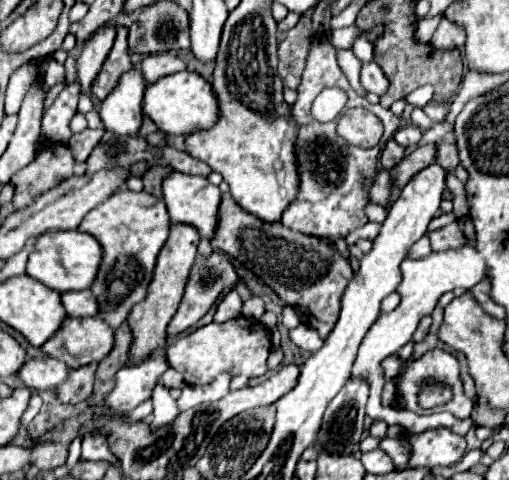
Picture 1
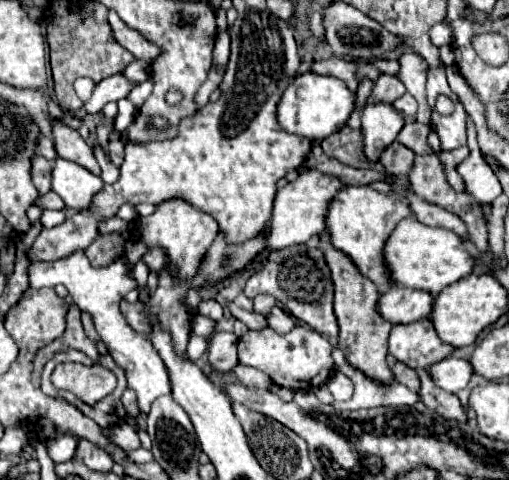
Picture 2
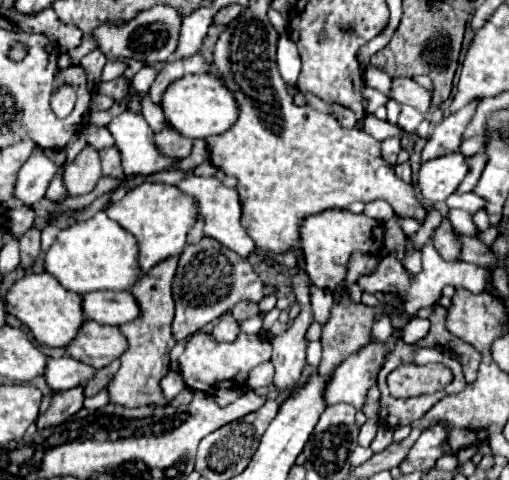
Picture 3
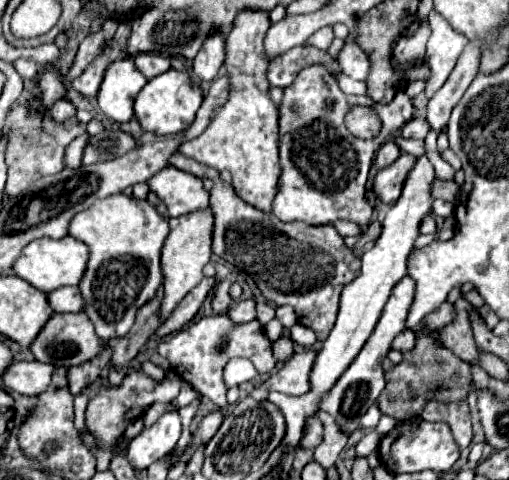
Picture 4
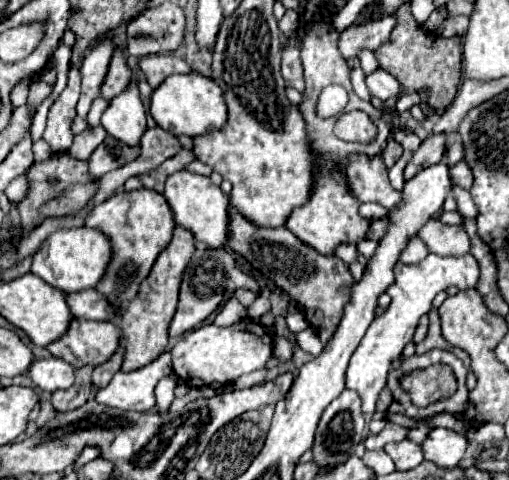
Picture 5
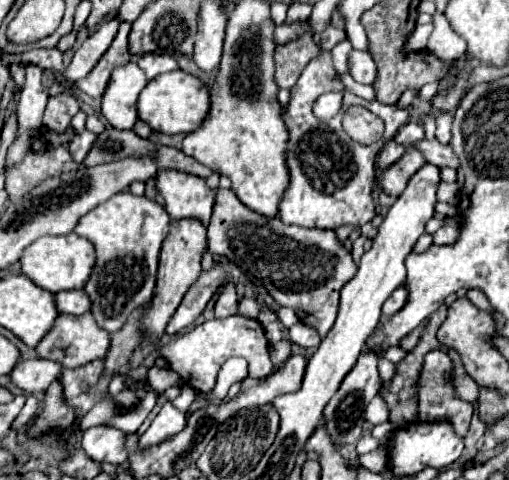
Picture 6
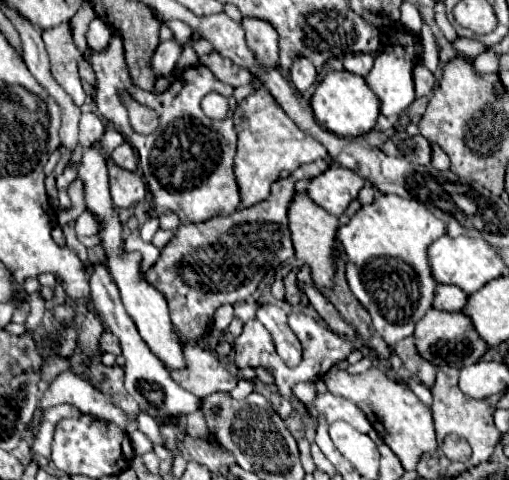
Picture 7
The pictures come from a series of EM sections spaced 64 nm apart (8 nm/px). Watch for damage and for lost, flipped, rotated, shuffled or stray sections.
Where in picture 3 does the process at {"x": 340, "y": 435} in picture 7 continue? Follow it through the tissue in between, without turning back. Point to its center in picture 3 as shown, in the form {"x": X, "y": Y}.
{"x": 172, "y": 386}

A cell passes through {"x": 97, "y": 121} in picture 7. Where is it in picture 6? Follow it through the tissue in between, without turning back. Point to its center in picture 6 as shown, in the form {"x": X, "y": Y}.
{"x": 410, "y": 133}

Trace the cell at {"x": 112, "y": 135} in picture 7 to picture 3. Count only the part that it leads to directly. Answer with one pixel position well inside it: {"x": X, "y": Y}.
{"x": 474, "y": 145}

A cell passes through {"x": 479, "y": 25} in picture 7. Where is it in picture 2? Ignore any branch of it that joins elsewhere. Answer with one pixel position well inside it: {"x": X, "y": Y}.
{"x": 492, "y": 49}

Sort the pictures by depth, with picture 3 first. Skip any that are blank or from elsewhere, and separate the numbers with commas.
3, 2, 5, 1, 6, 4, 7

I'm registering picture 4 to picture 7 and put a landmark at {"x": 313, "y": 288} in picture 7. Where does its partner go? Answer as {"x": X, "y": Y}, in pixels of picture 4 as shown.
{"x": 195, "y": 288}

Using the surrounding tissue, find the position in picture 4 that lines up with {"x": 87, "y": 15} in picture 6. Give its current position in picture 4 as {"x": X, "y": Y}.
{"x": 87, "y": 15}

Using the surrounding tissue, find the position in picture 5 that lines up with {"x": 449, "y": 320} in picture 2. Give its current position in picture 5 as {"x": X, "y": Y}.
{"x": 59, "y": 320}

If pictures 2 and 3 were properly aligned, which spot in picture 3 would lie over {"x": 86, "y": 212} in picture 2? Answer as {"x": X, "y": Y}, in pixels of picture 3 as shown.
{"x": 422, "y": 212}

